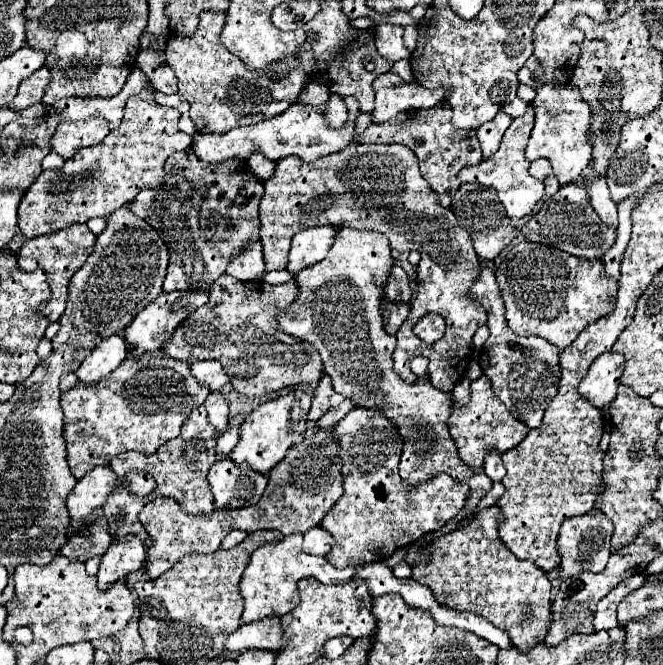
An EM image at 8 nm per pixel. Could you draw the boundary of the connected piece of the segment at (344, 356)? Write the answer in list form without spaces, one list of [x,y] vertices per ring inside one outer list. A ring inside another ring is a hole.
[[[343,227],[337,231],[327,257],[295,275],[299,283],[299,299],[281,311],[277,321],[281,331],[315,345],[321,353],[325,373],[333,381],[335,393],[351,399],[355,407],[369,407],[395,423],[399,435],[403,437],[401,479],[409,487],[417,487],[437,473],[447,473],[457,483],[469,485],[471,491],[459,515],[447,521],[447,525],[435,531],[435,535],[419,539],[407,547],[403,561],[415,565],[431,561],[425,549],[439,537],[453,531],[461,519],[469,517],[493,483],[485,473],[473,473],[457,455],[457,447],[445,423],[451,411],[451,393],[437,391],[427,379],[409,385],[393,371],[391,355],[395,349],[395,337],[389,337],[383,329],[385,323],[381,315],[381,305],[385,303],[381,299],[381,285],[385,285],[391,267],[393,257],[385,235]]]

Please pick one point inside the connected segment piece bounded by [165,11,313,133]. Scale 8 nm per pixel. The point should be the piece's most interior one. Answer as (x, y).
(223, 93)

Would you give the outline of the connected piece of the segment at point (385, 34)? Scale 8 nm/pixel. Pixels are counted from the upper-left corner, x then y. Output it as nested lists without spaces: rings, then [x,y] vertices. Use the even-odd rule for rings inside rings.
[[[379,23],[375,27],[375,45],[377,51],[391,63],[399,61],[399,59],[407,59],[411,53],[409,49],[403,45],[403,29],[401,25],[393,25],[393,23]]]

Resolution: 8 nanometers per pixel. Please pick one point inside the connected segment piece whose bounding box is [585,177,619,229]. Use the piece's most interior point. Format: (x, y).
(597, 188)

